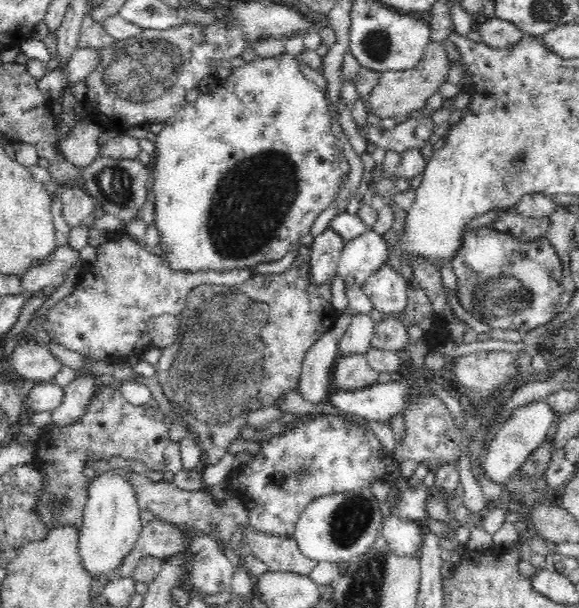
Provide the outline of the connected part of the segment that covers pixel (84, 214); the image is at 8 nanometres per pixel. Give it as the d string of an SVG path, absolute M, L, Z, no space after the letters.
M82 185L73 186L62 195L62 216L69 227L79 226L98 206Z

